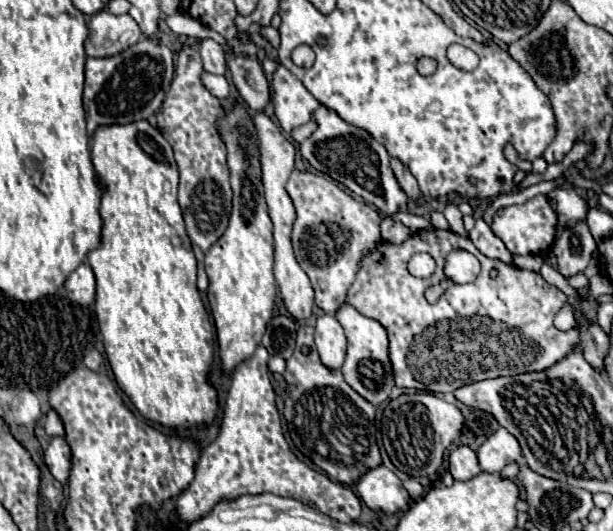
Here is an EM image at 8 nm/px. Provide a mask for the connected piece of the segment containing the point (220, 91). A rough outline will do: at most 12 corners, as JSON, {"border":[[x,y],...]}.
{"border":[[203,73],[205,87],[215,97],[229,95],[225,77]]}

